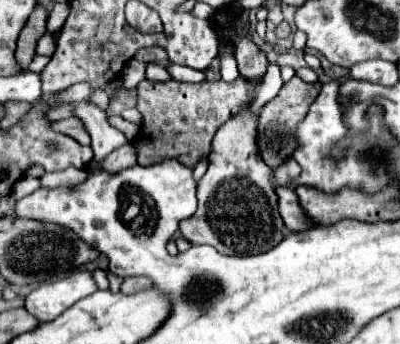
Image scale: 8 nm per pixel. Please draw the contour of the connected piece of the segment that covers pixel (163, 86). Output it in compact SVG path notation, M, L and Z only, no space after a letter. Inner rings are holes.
M237 79L233 83L225 81L203 81L203 83L149 83L141 81L136 87L139 93L137 109L145 115L145 127L141 127L135 137L139 163L153 165L157 161L183 155L183 163L195 167L211 149L211 139L217 129L225 123L225 119L233 117L233 111L249 99L249 87L245 87L245 79Z

